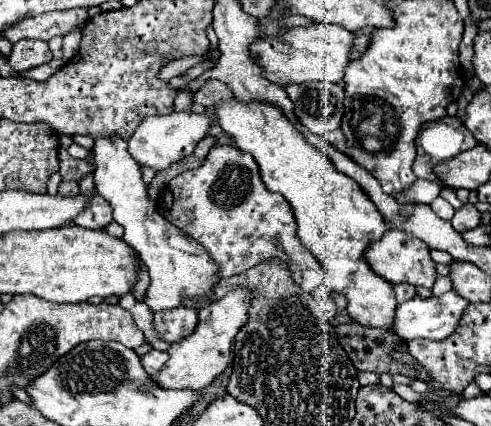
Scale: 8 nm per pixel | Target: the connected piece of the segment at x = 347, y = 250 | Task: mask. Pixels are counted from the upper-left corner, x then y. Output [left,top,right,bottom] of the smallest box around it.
[214,100,398,330]

